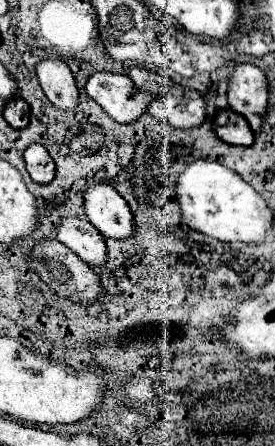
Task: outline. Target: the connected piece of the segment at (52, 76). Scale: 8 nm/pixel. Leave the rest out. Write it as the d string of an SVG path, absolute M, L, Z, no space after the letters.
M47 58L37 64L39 84L53 106L59 110L75 110L79 104L79 90L69 66L59 58Z

